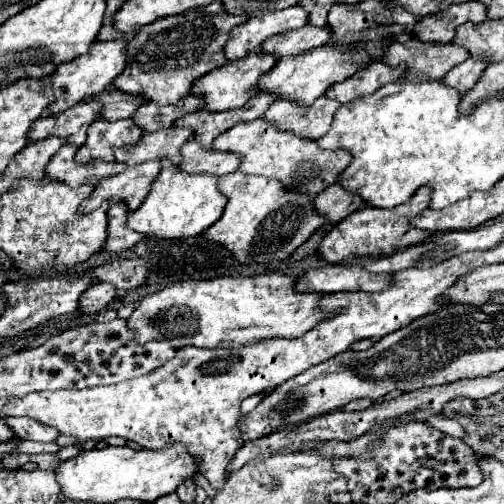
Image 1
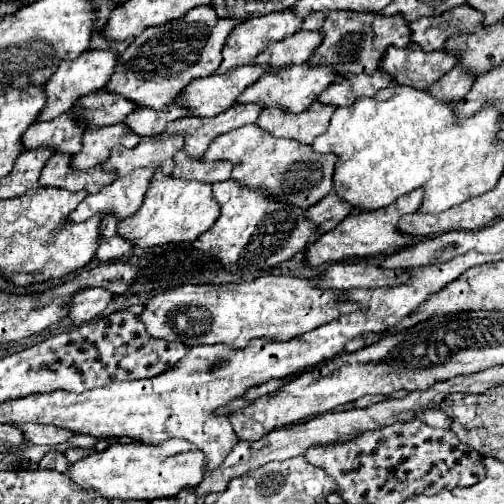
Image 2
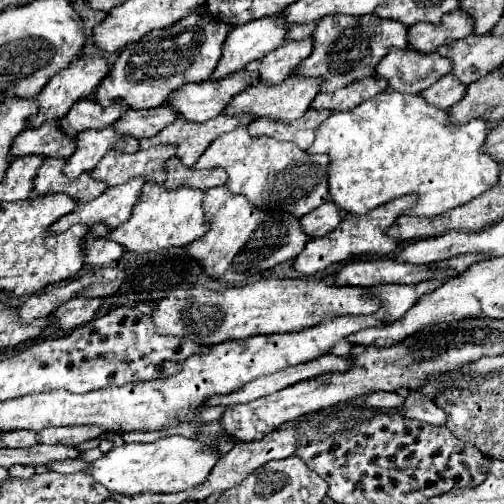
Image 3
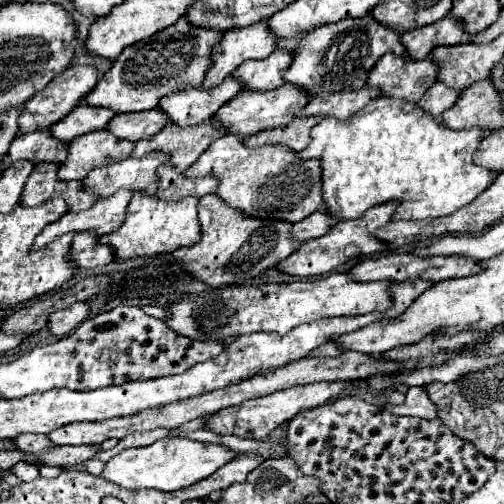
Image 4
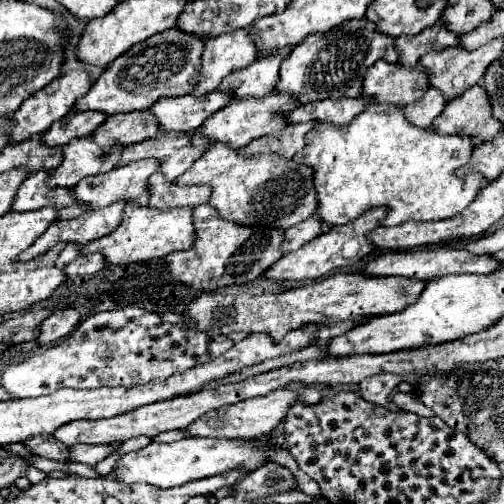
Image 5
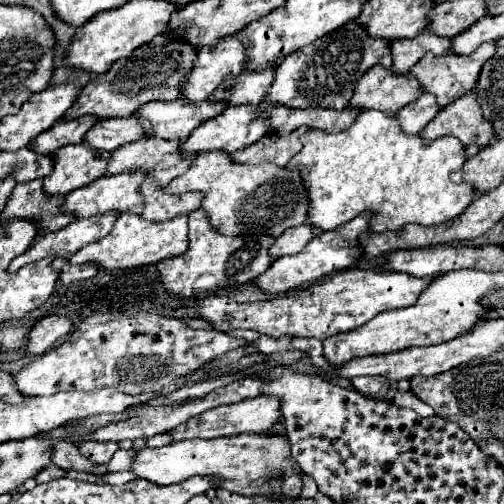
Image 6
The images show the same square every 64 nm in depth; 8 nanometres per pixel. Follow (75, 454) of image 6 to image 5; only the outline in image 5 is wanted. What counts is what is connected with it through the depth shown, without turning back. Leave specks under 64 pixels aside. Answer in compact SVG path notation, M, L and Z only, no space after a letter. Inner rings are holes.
M32 436L30 440L24 440L24 446L30 452L44 456L44 458L50 458L50 460L58 460L58 462L68 460L68 446L60 444L52 436Z

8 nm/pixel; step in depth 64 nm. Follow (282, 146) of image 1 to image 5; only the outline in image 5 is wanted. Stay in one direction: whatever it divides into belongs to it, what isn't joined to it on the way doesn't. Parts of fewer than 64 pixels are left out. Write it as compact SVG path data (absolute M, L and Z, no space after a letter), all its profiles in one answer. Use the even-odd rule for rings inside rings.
M214 142L186 172L176 178L178 184L212 184L210 204L218 208L224 218L232 218L238 224L260 224L274 228L290 228L310 218L318 208L318 196L314 190L312 166L298 164L282 154L242 156L228 144Z

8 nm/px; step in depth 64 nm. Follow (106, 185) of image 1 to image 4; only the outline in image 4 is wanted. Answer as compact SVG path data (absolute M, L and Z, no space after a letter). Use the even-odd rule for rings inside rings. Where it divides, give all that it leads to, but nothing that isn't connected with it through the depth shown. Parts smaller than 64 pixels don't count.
M120 188L116 194L108 198L98 198L96 204L82 212L68 212L60 220L48 224L38 236L36 236L36 248L44 248L54 238L66 234L66 232L82 232L82 230L96 230L96 234L110 234L116 228L122 226L126 218L126 208L132 200L134 190Z

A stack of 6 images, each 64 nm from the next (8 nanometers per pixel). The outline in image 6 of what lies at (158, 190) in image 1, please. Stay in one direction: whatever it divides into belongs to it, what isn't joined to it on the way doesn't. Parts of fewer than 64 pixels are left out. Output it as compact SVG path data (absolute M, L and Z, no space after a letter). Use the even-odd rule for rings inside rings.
M124 212L118 216L114 228L110 234L106 234L102 240L92 242L72 254L72 264L84 264L84 262L96 262L100 268L118 270L118 268L134 268L144 264L156 264L164 258L172 258L178 254L184 254L188 250L188 216L180 214L172 220L164 222L148 222L140 214Z

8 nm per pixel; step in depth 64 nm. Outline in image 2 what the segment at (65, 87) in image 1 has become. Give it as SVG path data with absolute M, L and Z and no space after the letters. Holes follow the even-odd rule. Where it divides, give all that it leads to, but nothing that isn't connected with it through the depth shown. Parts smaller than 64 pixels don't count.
M86 50L82 56L78 56L72 62L60 62L58 70L52 74L52 78L46 82L48 88L48 104L44 106L44 112L40 114L40 120L52 120L64 112L68 112L80 96L98 92L106 86L112 72L116 70L118 54L114 50Z

